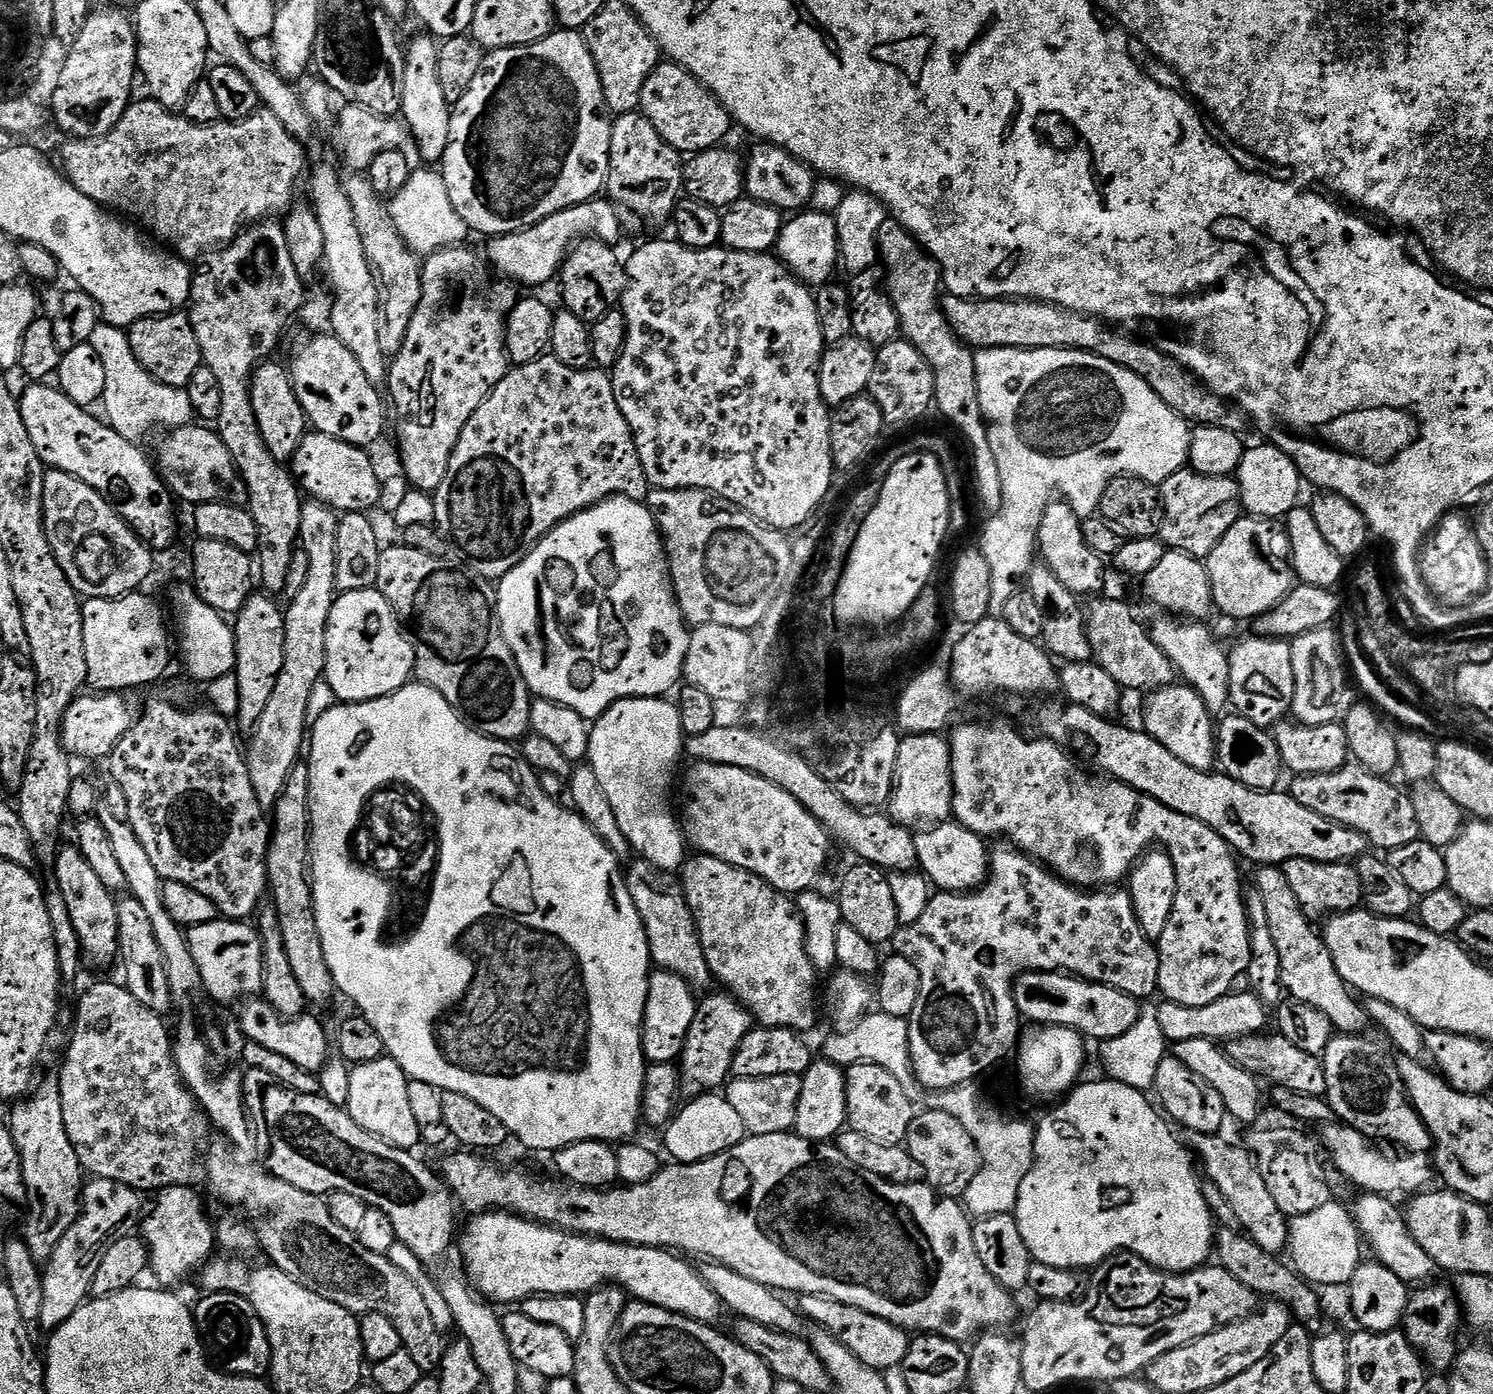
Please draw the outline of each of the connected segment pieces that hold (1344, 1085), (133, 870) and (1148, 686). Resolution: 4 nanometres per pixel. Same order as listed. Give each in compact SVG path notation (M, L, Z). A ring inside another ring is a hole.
M1336 1034L1324 1051L1326 1099L1335 1119L1358 1130L1373 1142L1401 1144L1405 1153L1431 1153L1432 1135L1404 1089L1396 1056L1378 1041L1368 1038L1364 1034Z
M103 803L96 809L94 816L102 822L102 826L106 826L106 835L110 837L114 855L122 865L122 874L126 874L127 891L135 900L142 902L147 916L150 917L150 923L154 926L154 938L158 938L158 946L162 946L162 958L166 958L166 974L170 978L173 993L196 991L199 993L202 988L200 975L194 962L194 954L190 954L185 929L170 916L168 903L164 900L165 881L161 880L158 870L154 870L154 862L150 862L142 842L138 842L138 834L134 834L127 820L114 818L114 814L110 814L110 806Z
M1093 597L1085 613L1087 636L1090 638L1093 659L1125 691L1151 694L1160 688L1171 687L1177 681L1177 670L1166 658L1165 652L1152 640L1147 627L1138 622L1126 603L1106 597Z

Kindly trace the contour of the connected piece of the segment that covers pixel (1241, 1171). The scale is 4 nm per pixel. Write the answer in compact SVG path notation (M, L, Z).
M1213 1134L1210 1136L1197 1135L1195 1137L1197 1152L1195 1152L1195 1155L1198 1157L1198 1160L1198 1155L1200 1155L1200 1160L1202 1163L1204 1163L1203 1175L1207 1177L1207 1179L1212 1180L1214 1182L1214 1186L1218 1186L1218 1190L1222 1190L1222 1194L1225 1198L1230 1198L1230 1207L1233 1208L1233 1210L1238 1214L1238 1218L1242 1222L1242 1229L1250 1239L1252 1239L1254 1242L1258 1242L1258 1246L1262 1246L1262 1250L1266 1250L1267 1252L1275 1252L1277 1254L1283 1253L1288 1247L1288 1234L1290 1231L1289 1218L1284 1216L1282 1210L1280 1210L1277 1203L1274 1202L1273 1195L1270 1194L1269 1187L1266 1186L1265 1179L1262 1178L1262 1174L1259 1173L1259 1168L1256 1165L1256 1162L1253 1160L1253 1154L1244 1147L1243 1143L1236 1142L1236 1144L1231 1144L1230 1141L1223 1140L1222 1137L1223 1135L1220 1134Z

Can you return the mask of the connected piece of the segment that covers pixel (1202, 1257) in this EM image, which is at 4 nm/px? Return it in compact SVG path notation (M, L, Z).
M1107 1078L1099 1079L1093 1084L1081 1083L1074 1088L1067 1098L1060 1102L1065 1104L1058 1105L1041 1124L1035 1125L1036 1156L1032 1159L1032 1169L1028 1171L1022 1182L1022 1190L1018 1194L1014 1213L1018 1230L1022 1230L1022 1238L1026 1238L1026 1246L1030 1250L1033 1261L1046 1266L1058 1266L1060 1269L1092 1270L1117 1252L1132 1252L1142 1257L1146 1263L1161 1268L1163 1272L1195 1272L1196 1269L1205 1267L1214 1252L1214 1221L1212 1211L1206 1206L1206 1198L1202 1198L1201 1177L1198 1172L1196 1176L1195 1170L1192 1169L1193 1157L1190 1152L1188 1157L1187 1150L1180 1145L1179 1138L1172 1133L1173 1125L1165 1119L1161 1109L1151 1099L1147 1100L1149 1097L1145 1093L1134 1090L1130 1086L1122 1086Z

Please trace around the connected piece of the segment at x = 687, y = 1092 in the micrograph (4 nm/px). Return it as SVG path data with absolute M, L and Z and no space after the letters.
M715 992L705 995L697 1003L694 1022L690 1022L690 1034L686 1034L684 1048L680 1051L680 1082L683 1095L688 1098L712 1094L727 1085L738 1045L754 1027L751 1014L736 1001L735 996Z

